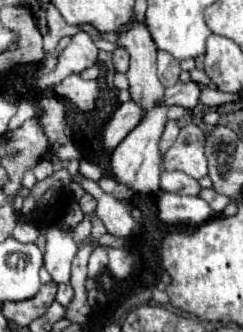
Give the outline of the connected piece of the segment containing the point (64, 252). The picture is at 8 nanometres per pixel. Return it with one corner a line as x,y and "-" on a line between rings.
57,227
45,229
47,247
45,247
45,269
53,277
53,281
69,283
71,279
71,261
77,253
77,243
65,231

